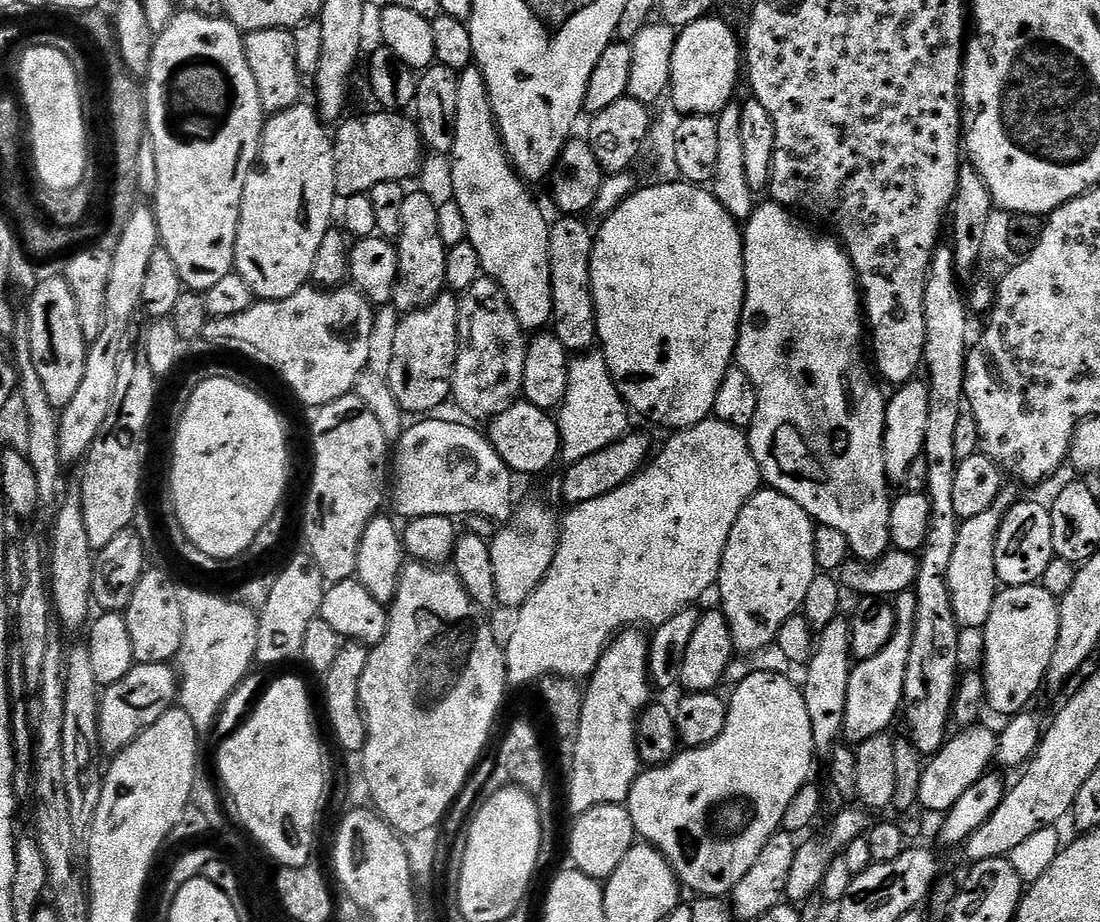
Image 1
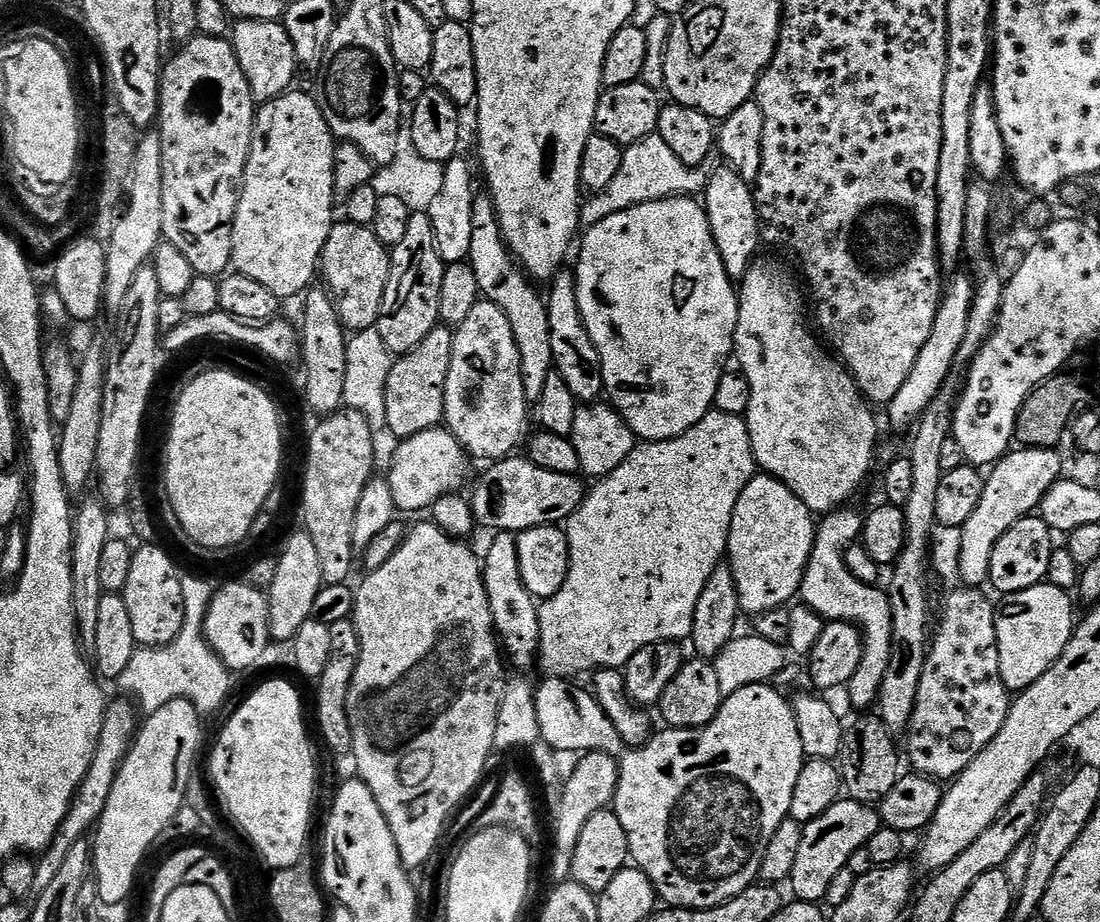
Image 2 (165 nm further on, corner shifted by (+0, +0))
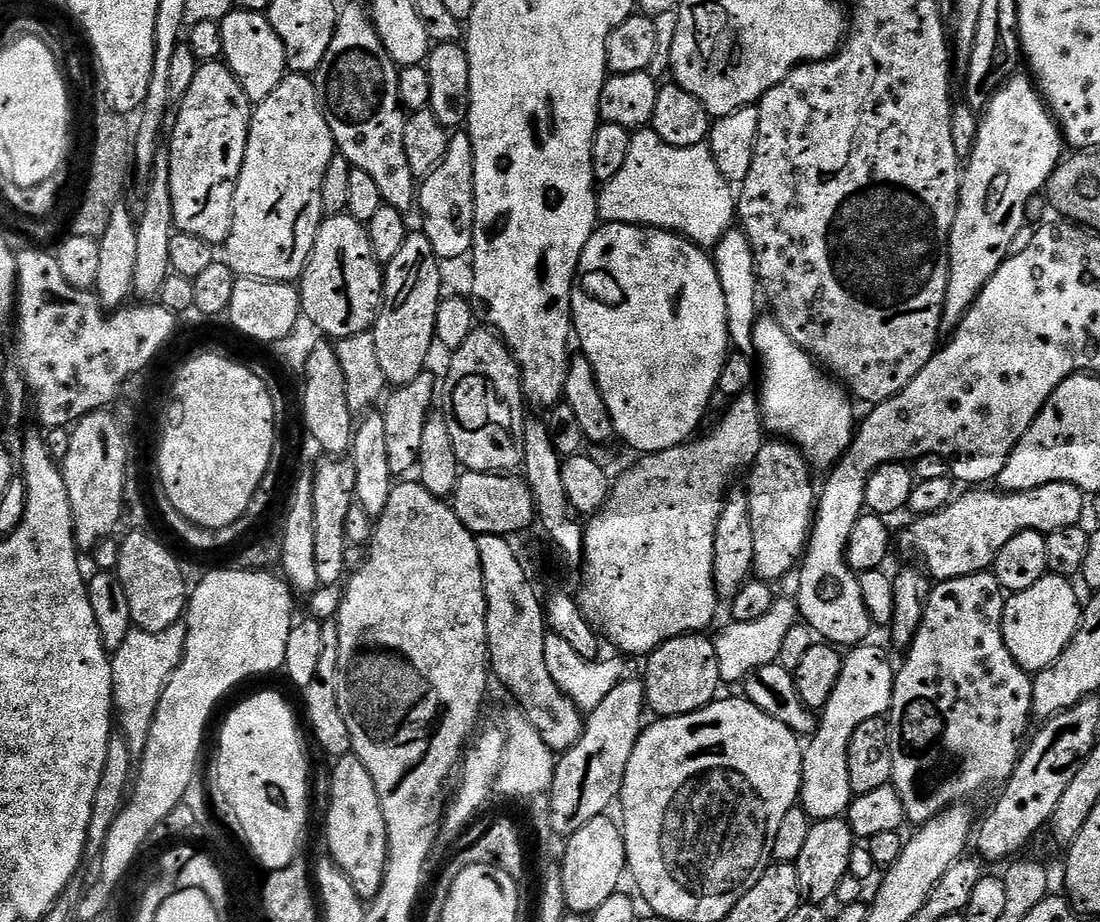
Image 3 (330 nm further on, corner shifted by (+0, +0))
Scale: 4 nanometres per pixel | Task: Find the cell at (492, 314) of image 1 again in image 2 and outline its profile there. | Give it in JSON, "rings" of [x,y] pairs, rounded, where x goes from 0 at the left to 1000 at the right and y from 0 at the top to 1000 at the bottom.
{"rings":[[[437,323],[427,336],[424,349],[414,352],[411,361],[409,406],[405,406],[404,454],[405,464],[434,499],[450,501],[468,491],[477,476],[482,436],[475,419],[475,388],[471,388],[471,371],[464,358],[464,345],[445,325]]]}

